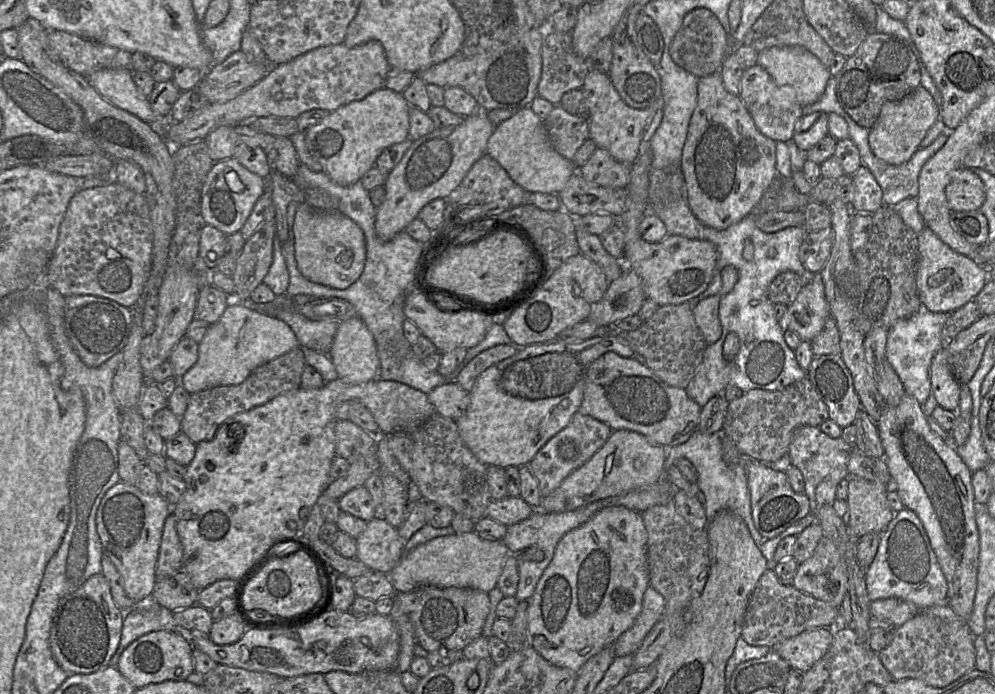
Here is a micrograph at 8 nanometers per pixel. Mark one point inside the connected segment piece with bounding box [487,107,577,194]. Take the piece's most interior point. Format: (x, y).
(521, 144)

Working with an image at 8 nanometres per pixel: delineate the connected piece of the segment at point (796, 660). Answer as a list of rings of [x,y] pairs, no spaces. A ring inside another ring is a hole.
[[[816,627],[788,638],[772,649],[792,668],[808,671],[829,649],[834,627]]]

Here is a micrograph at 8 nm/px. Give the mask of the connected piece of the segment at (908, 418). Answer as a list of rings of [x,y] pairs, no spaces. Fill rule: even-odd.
[[[905,393],[897,406],[886,406],[876,422],[884,448],[884,459],[891,474],[894,488],[904,505],[921,520],[931,547],[946,578],[947,601],[953,611],[967,622],[973,610],[979,567],[979,532],[975,518],[976,502],[972,486],[972,471],[963,462],[950,442],[937,436],[927,422],[922,405]]]

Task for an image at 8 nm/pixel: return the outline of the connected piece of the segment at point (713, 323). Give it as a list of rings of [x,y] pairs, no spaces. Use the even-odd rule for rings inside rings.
[[[712,295],[699,301],[692,309],[695,322],[707,344],[716,342],[722,333],[719,319],[719,301],[720,295]]]

